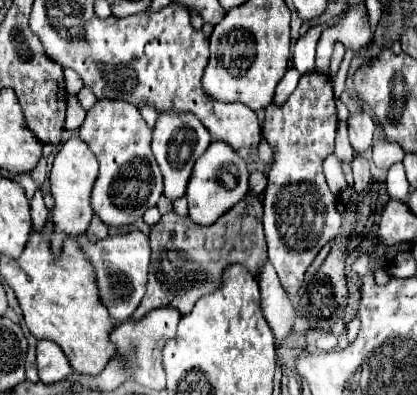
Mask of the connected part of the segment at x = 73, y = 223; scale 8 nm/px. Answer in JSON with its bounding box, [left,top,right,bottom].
[50,136,98,238]

